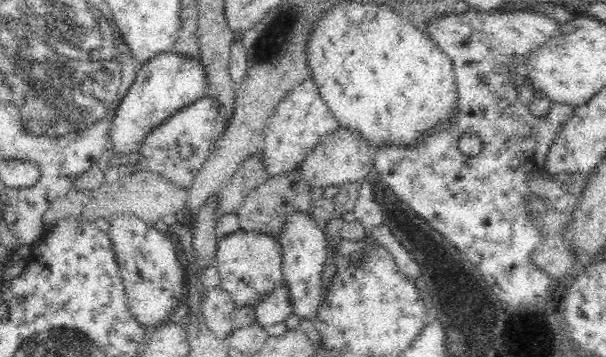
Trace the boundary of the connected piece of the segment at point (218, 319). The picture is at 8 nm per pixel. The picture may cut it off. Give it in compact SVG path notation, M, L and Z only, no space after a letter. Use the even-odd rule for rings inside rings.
M219 287L205 293L202 303L207 326L216 336L225 339L227 335L237 328L234 319L238 306L229 298L228 293Z

